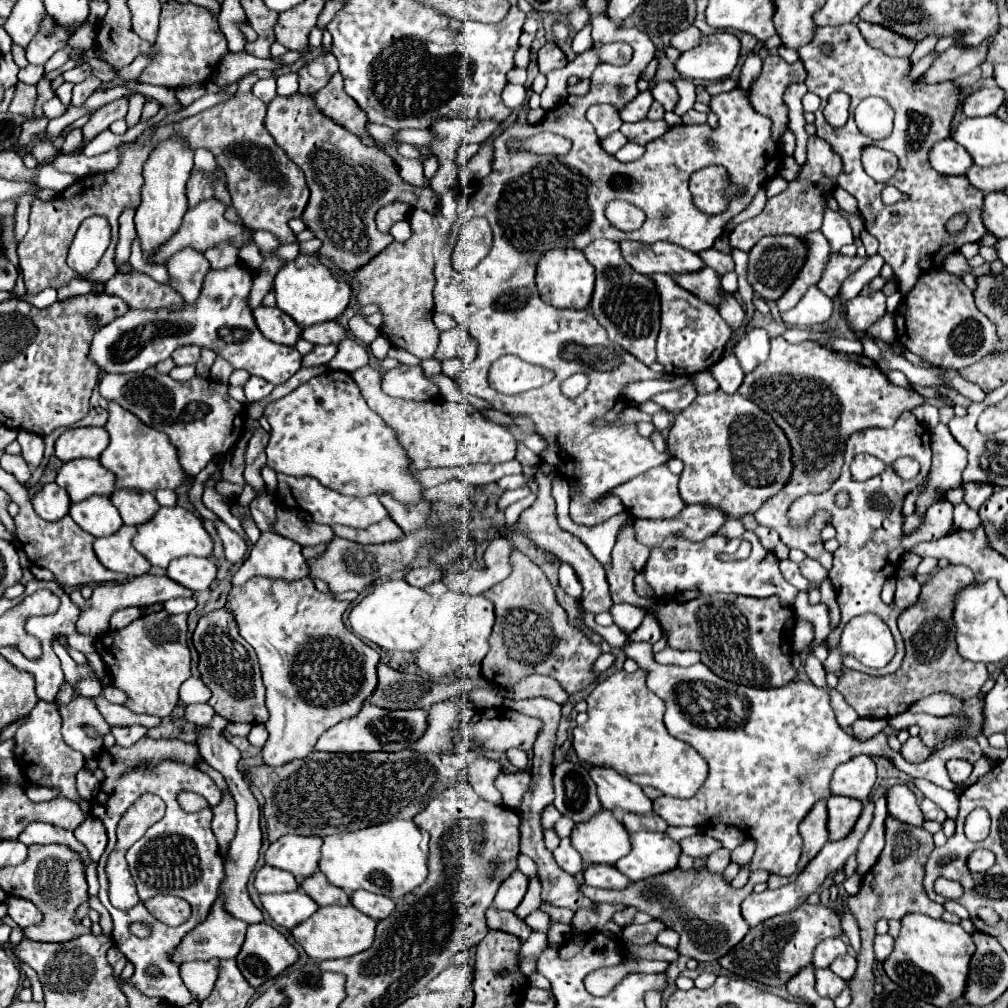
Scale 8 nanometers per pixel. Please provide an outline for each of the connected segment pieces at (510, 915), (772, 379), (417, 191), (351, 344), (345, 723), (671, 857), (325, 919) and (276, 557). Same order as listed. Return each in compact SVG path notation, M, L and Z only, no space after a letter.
M490 906L488 912L486 912L486 920L488 920L488 928L514 934L520 940L526 940L528 934L530 934L530 928L514 912L504 912L504 910L498 910L498 908Z
M782 335L772 338L771 356L764 364L760 364L754 372L750 372L742 386L740 394L758 404L764 412L774 416L776 424L784 430L788 436L788 444L792 444L792 476L788 478L788 484L772 498L768 498L758 512L754 512L754 518L768 528L774 528L780 534L780 540L788 548L798 548L802 550L808 558L818 560L826 570L832 568L833 555L824 550L824 542L820 538L820 532L824 526L830 524L830 512L818 510L806 526L792 526L788 520L788 508L792 502L804 494L822 494L826 492L840 476L840 468L844 462L844 450L846 450L846 440L850 434L860 432L864 428L892 428L892 424L898 420L898 416L904 410L912 410L914 406L924 404L924 398L916 390L908 390L902 386L892 384L880 368L876 368L876 362L866 358L864 354L842 354L842 352L828 352L820 348L814 342L800 342L800 344L788 344Z
M292 94L288 98L272 100L268 104L264 126L288 158L306 174L310 200L302 214L302 222L322 242L318 254L332 260L332 264L344 272L364 266L394 242L392 236L378 232L374 224L374 216L382 206L402 200L430 214L438 208L438 196L432 188L406 184L398 176L392 158L380 148L366 148L358 136L318 112L310 96Z
M342 340L342 344L338 346L336 356L328 362L328 369L340 370L342 372L354 372L356 368L362 368L368 364L368 352L364 350L364 346L360 346L354 340Z
M364 704L362 710L328 728L316 742L316 752L398 752L410 748L426 730L426 712L422 710L386 710L376 704Z
M660 832L630 834L632 850L614 866L628 876L628 880L644 880L678 866L680 846Z
M322 906L318 908L304 924L290 930L294 940L304 948L312 962L324 962L332 958L348 958L358 952L364 952L372 946L376 922L354 906Z
M262 532L231 583L244 584L252 576L284 578L290 582L308 576L300 544L274 532Z

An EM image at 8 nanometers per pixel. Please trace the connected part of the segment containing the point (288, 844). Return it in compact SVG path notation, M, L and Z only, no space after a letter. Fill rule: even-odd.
M286 834L268 846L264 860L268 866L288 870L294 874L296 880L304 880L318 868L320 846L322 838L318 836Z

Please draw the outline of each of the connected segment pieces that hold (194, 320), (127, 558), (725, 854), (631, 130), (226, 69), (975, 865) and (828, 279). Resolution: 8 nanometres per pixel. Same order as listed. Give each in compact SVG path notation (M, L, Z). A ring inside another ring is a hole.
M238 264L222 272L210 270L204 278L196 306L186 306L182 314L168 310L130 310L94 334L88 356L104 374L128 374L144 372L156 362L170 358L178 346L196 344L212 348L234 368L244 368L252 376L260 376L274 386L284 384L296 370L300 370L302 356L296 348L274 344L260 334L254 324L252 310L246 306L250 288L252 276Z
M122 526L120 532L94 540L96 558L104 568L112 572L122 572L126 576L142 576L148 572L150 562L144 560L144 556L138 554L130 544L134 532L136 532L134 526Z
M724 846L718 848L716 852L712 852L712 856L708 856L708 860L706 860L708 870L712 870L712 872L724 872L728 862L730 862L730 850L726 850Z
M642 120L642 122L636 122L636 124L622 124L620 126L620 132L630 142L636 142L636 144L642 144L642 146L646 146L648 142L664 136L666 130L668 130L666 120Z
M228 52L214 72L214 82L218 86L226 86L226 84L242 78L250 70L267 69L275 71L283 66L284 64L275 62L272 58L256 58L256 56L250 56L246 52L236 52L236 54Z
M983 848L975 850L968 860L968 868L972 872L986 872L988 868L992 868L992 864L994 864L994 854Z
M830 254L828 256L828 264L824 266L822 278L816 284L828 298L836 298L842 282L846 276L850 276L852 272L856 272L856 268L860 268L860 264L864 264L864 258L858 256L844 256L844 254Z

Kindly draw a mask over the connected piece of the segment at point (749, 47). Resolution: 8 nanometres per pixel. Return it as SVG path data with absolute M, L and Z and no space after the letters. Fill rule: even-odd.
M736 32L736 36L738 36L738 38L740 38L740 42L742 42L742 56L752 54L752 52L754 52L754 48L758 46L756 36L748 36L746 32Z

